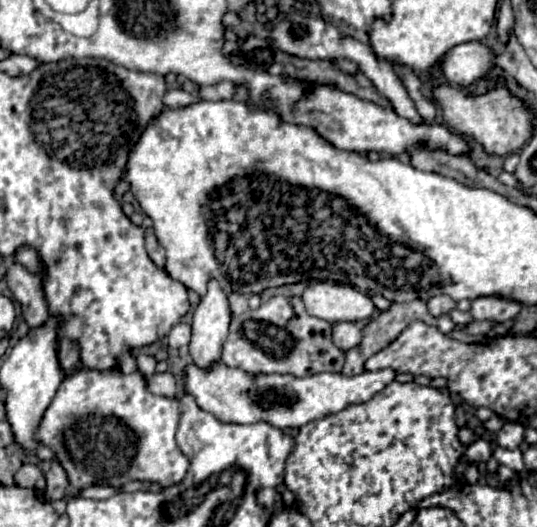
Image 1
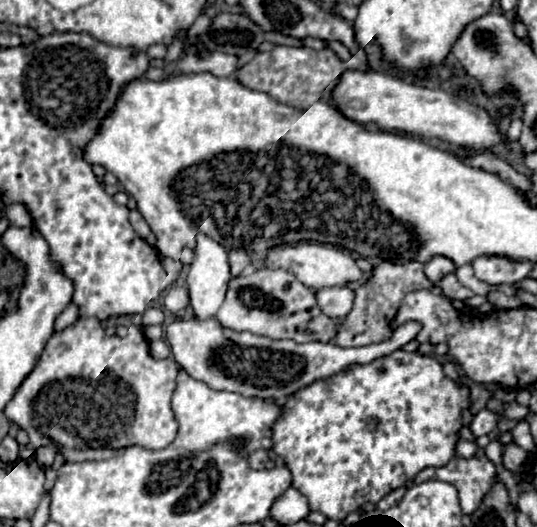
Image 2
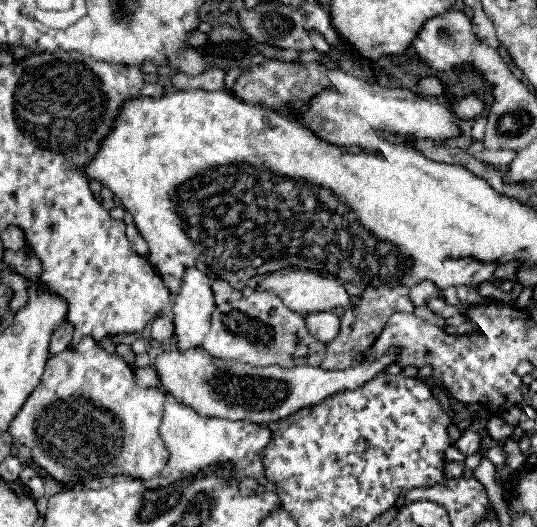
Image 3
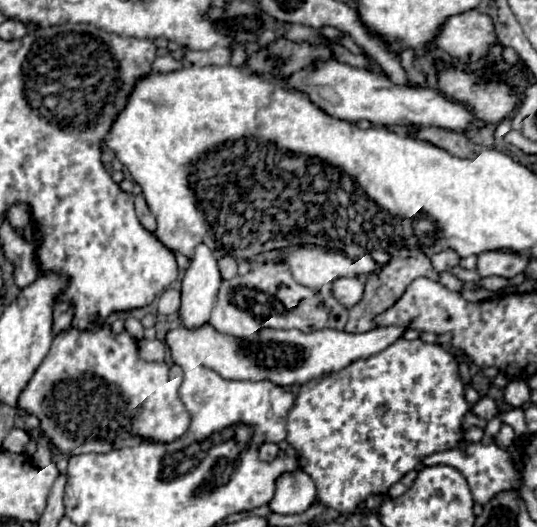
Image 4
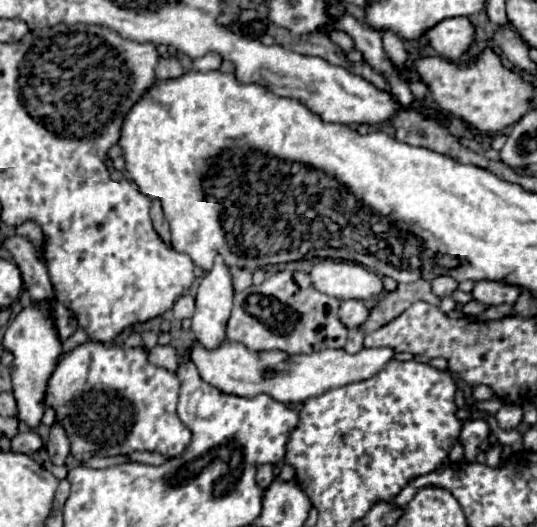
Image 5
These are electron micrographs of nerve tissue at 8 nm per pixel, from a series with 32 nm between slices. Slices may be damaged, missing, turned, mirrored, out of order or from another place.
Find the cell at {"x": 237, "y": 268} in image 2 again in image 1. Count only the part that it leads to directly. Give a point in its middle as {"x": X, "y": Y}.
{"x": 239, "y": 304}

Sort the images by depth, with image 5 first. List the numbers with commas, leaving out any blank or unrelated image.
5, 1, 4, 3, 2

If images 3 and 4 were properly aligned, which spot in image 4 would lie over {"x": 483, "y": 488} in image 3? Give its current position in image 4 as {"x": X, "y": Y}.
{"x": 502, "y": 454}

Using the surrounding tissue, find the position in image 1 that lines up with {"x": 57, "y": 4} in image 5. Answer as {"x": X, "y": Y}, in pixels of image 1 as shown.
{"x": 66, "y": 38}

